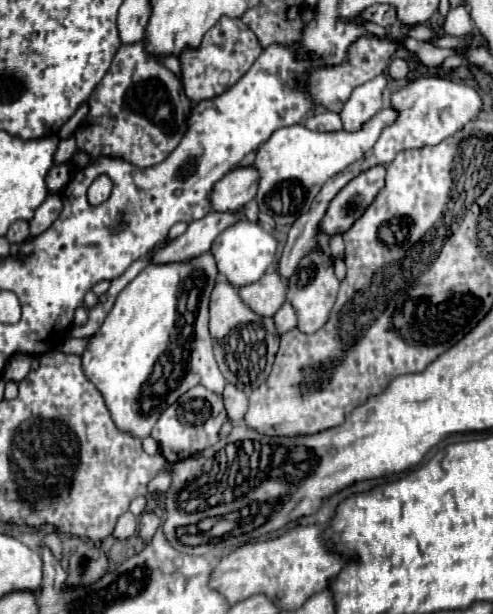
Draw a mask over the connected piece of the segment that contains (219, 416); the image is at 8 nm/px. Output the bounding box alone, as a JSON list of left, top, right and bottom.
[153,386,227,464]

